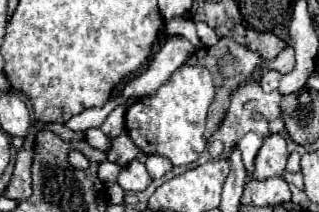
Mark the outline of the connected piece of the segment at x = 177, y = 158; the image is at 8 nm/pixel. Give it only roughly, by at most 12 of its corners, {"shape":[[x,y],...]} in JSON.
{"shape":[[180,66],[126,110],[146,154],[188,166],[214,100],[204,66]]}

